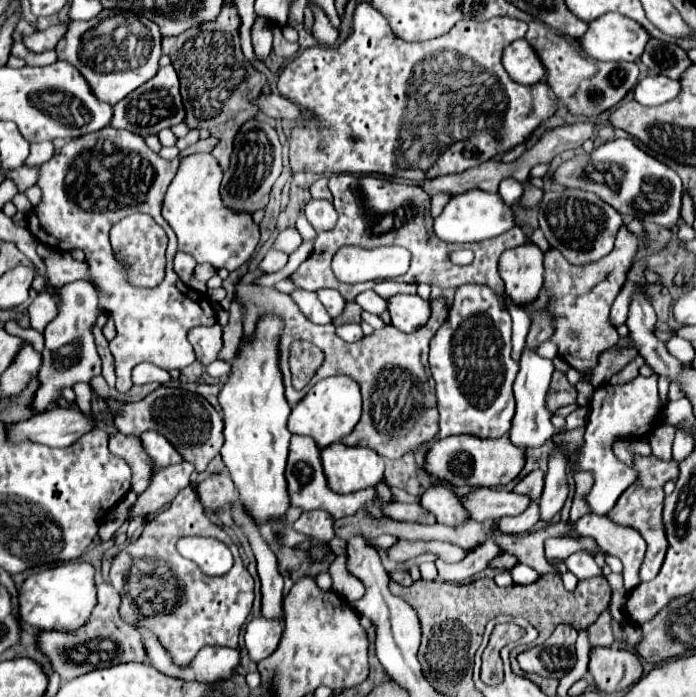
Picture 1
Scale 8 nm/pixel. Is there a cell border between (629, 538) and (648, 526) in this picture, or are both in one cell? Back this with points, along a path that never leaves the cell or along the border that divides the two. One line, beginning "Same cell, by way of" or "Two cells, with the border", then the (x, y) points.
Two cells, with the border (607, 516), (618, 525), (630, 526), (636, 529), (644, 537), (647, 543), (647, 550), (639, 570), (641, 583)

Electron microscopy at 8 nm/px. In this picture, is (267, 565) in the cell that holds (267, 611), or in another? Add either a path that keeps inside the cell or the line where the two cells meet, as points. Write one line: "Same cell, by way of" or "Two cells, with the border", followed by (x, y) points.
Same cell, by way of (267, 588)

